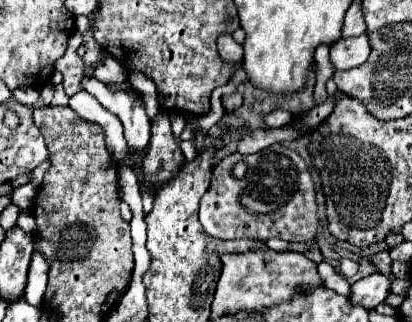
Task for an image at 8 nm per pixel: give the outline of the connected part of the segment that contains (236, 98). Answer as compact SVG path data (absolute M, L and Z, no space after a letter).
M229 93L229 95L223 95L221 97L221 103L227 111L237 111L241 105L243 105L243 95L241 93Z

